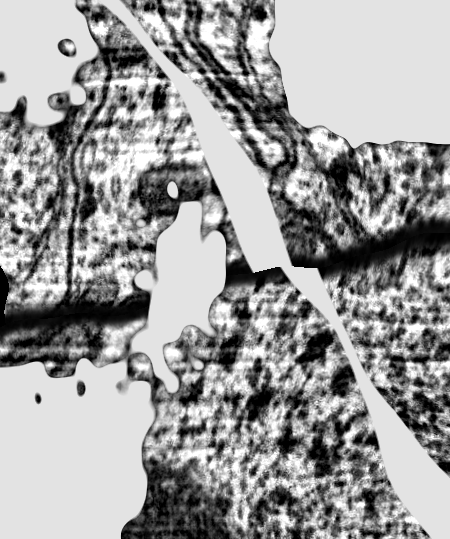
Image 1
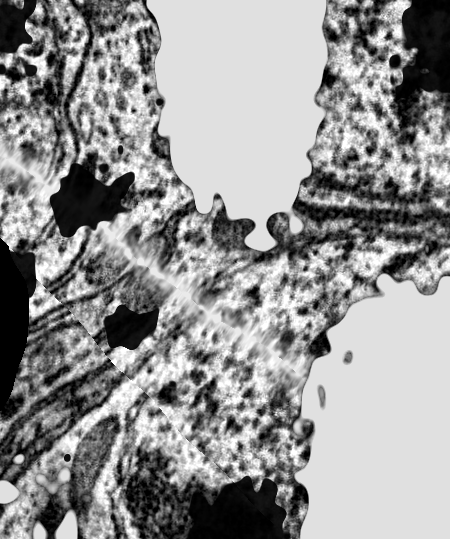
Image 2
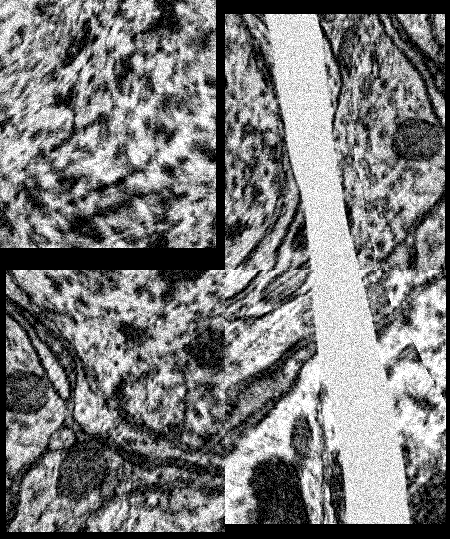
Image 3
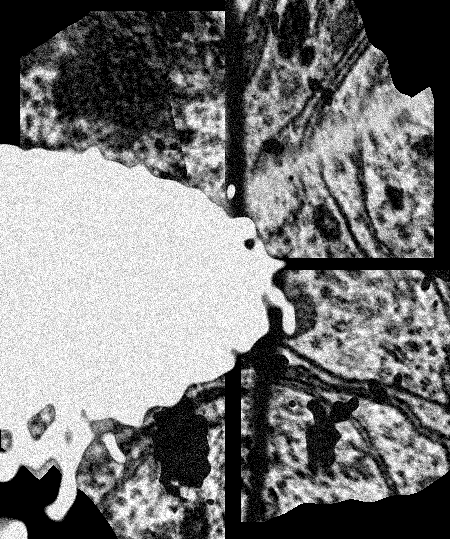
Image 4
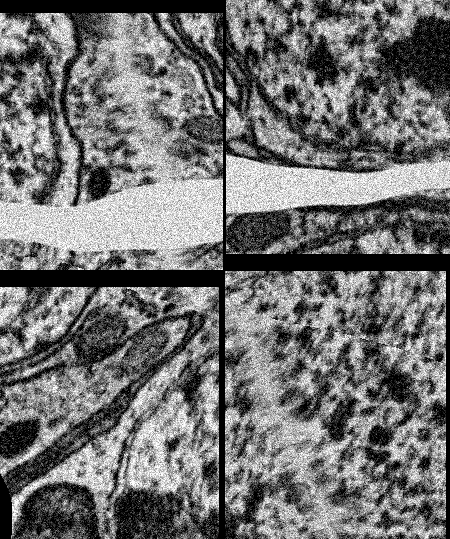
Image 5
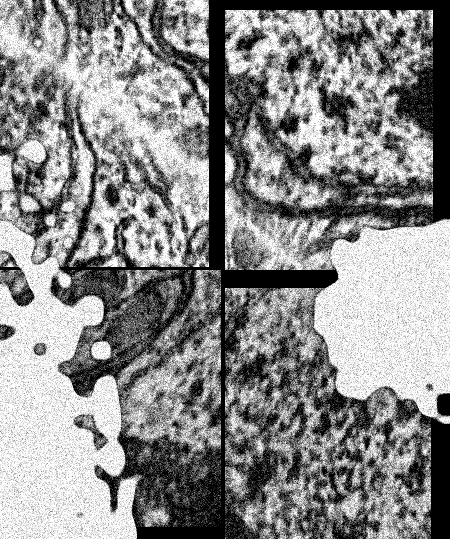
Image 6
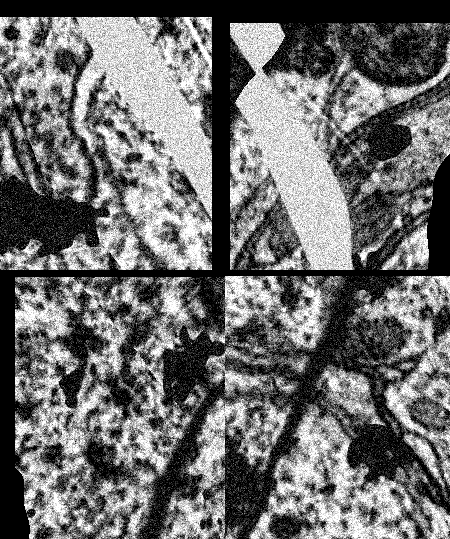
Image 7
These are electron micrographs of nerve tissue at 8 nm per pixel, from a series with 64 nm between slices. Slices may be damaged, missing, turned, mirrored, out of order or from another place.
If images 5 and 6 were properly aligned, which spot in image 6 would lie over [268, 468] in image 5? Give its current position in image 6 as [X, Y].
[266, 451]

